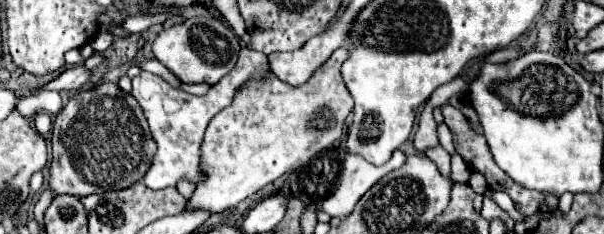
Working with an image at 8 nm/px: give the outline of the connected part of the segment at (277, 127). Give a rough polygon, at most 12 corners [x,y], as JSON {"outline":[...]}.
{"outline":[[333,51],[303,87],[251,79],[205,131],[185,211],[223,213],[339,141]]}

